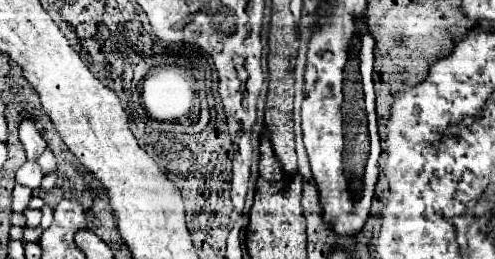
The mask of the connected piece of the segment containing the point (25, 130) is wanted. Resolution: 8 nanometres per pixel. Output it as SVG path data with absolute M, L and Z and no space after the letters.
M23 119L21 121L19 139L21 139L21 143L23 143L25 151L27 151L27 159L37 159L47 147L47 143L43 141L41 131L37 129L37 125L31 119Z

